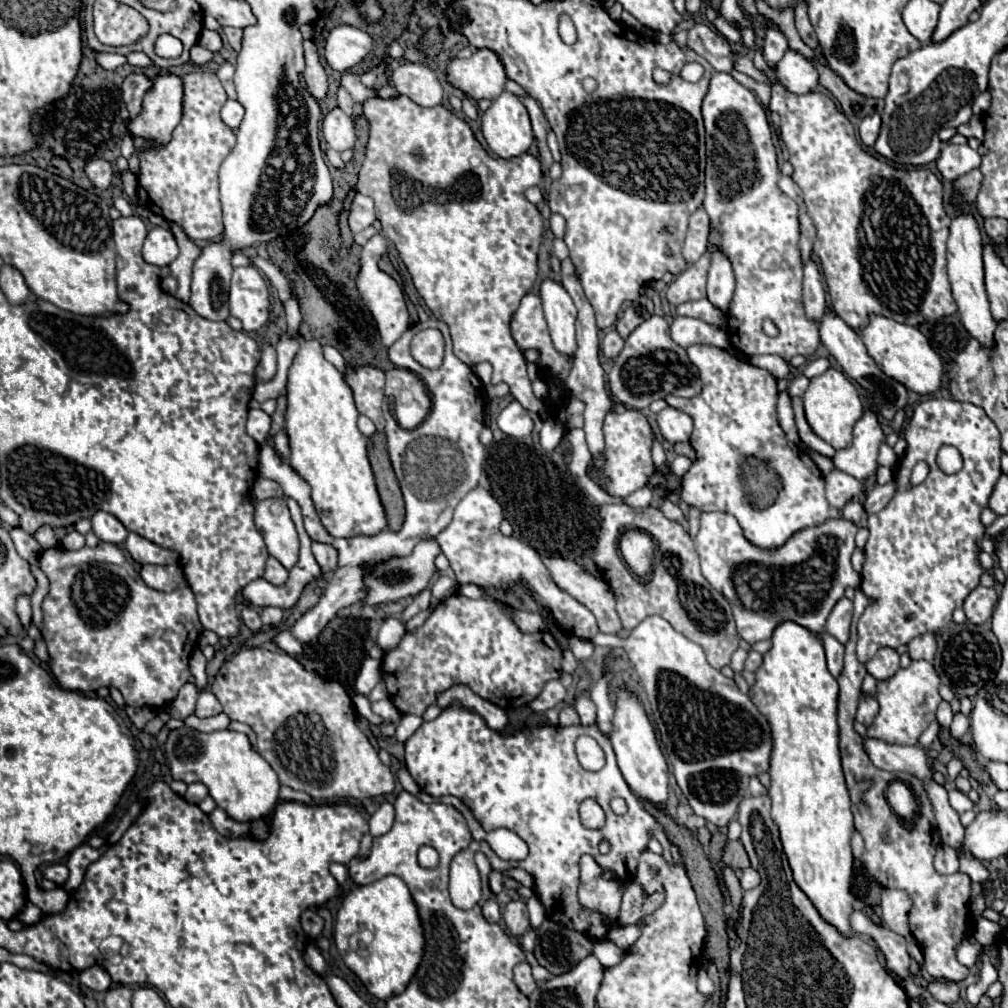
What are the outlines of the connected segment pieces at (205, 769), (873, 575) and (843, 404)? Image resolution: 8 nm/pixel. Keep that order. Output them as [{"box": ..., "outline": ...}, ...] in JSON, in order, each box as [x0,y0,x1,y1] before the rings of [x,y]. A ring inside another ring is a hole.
[{"box":[165,726,279,822],"outline":[[[183,726],[179,730],[169,732],[165,744],[165,756],[171,766],[171,776],[175,780],[183,780],[185,784],[203,782],[211,790],[211,798],[217,808],[225,810],[237,822],[253,822],[269,816],[279,802],[279,778],[275,770],[263,760],[263,756],[251,748],[249,736],[243,732],[219,730],[207,734],[191,732],[191,728]]]},{"box":[857,400,1001,662],"outline":[[[925,400],[921,402],[909,426],[903,430],[907,440],[907,450],[903,460],[895,468],[895,480],[899,484],[893,500],[877,514],[869,516],[869,540],[865,544],[865,564],[861,572],[861,590],[867,598],[875,598],[857,622],[857,658],[867,662],[879,648],[899,648],[921,634],[941,634],[953,622],[953,610],[963,606],[965,598],[973,588],[979,586],[979,578],[985,572],[979,564],[979,542],[985,536],[985,526],[981,524],[981,510],[987,506],[995,482],[1001,476],[1001,446],[999,430],[983,408],[971,402],[957,400]],[[951,444],[963,456],[963,468],[957,474],[945,474],[939,470],[935,458],[941,446]],[[925,460],[929,464],[929,476],[923,484],[913,486],[909,482],[913,466]]]},{"box":[803,368,863,450],"outline":[[[829,368],[821,376],[811,378],[809,388],[803,394],[803,404],[805,404],[805,410],[807,410],[807,422],[819,438],[829,442],[835,450],[841,450],[841,448],[849,446],[853,426],[861,418],[863,406],[861,406],[861,400],[859,400],[859,394],[857,394],[855,386],[849,382],[849,378],[843,372],[839,372],[835,368]]]}]

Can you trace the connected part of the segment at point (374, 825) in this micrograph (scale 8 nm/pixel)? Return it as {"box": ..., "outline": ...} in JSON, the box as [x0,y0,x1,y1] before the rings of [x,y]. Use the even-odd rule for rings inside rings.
{"box":[369,802,395,838],"outline":[[[389,802],[381,804],[381,806],[377,808],[377,812],[375,812],[375,814],[371,816],[371,820],[369,820],[369,826],[371,826],[369,834],[371,834],[373,838],[377,838],[377,836],[381,836],[381,834],[387,834],[389,828],[391,828],[391,824],[393,824],[393,816],[395,816],[393,806],[391,806]]]}

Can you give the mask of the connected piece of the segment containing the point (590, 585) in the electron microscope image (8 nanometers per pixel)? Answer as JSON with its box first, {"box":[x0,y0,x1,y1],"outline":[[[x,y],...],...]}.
{"box":[543,556,621,632],"outline":[[[545,556],[543,562],[553,582],[593,612],[601,632],[621,632],[621,622],[615,612],[615,598],[613,592],[609,592],[607,582],[591,576],[579,562],[573,562],[569,558],[565,560],[561,556]]]}

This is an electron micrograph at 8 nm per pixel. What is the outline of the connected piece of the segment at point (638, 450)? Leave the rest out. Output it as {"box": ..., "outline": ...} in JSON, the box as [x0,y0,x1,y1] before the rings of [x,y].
{"box":[595,410,655,498],"outline":[[[625,410],[623,414],[609,412],[605,416],[603,424],[605,432],[605,476],[607,480],[595,480],[603,490],[607,490],[611,496],[625,498],[627,494],[643,488],[649,480],[649,476],[655,472],[655,466],[651,462],[651,446],[653,446],[653,430],[647,422],[647,418],[639,410]]]}

